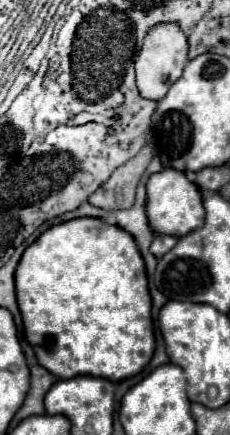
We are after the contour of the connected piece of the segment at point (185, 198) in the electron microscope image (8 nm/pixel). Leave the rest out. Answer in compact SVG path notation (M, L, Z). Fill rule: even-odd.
M164 169L160 173L152 173L146 183L146 215L154 231L182 237L190 233L190 229L198 229L198 225L202 225L204 207L200 189L192 181L188 181L186 175L178 169Z

